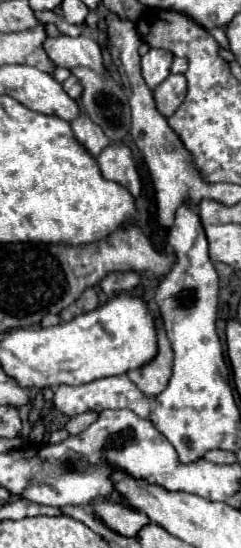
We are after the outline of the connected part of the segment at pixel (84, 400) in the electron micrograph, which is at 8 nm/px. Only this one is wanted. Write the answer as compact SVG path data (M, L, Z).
M116 375L116 377L104 377L104 379L96 379L96 381L90 381L90 383L84 383L84 385L78 385L78 387L72 387L72 385L60 385L54 393L54 407L68 415L68 417L74 417L78 413L86 413L86 411L94 411L94 413L100 413L104 409L130 409L134 411L138 417L142 419L148 419L150 415L150 399L128 379L128 375Z

